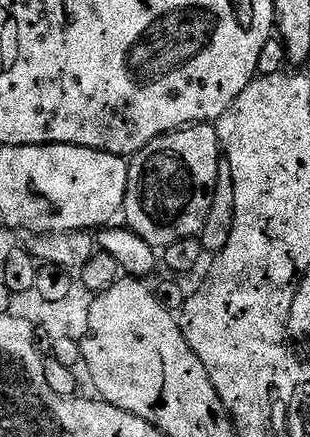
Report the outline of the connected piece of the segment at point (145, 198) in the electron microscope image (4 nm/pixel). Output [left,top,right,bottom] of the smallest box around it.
[122,123,221,249]

